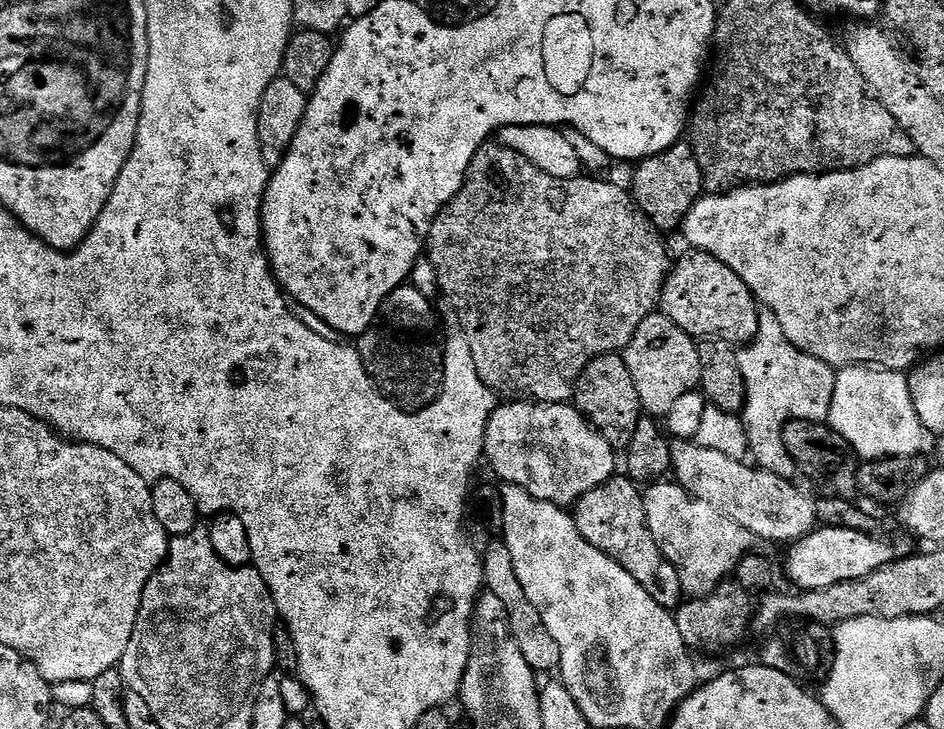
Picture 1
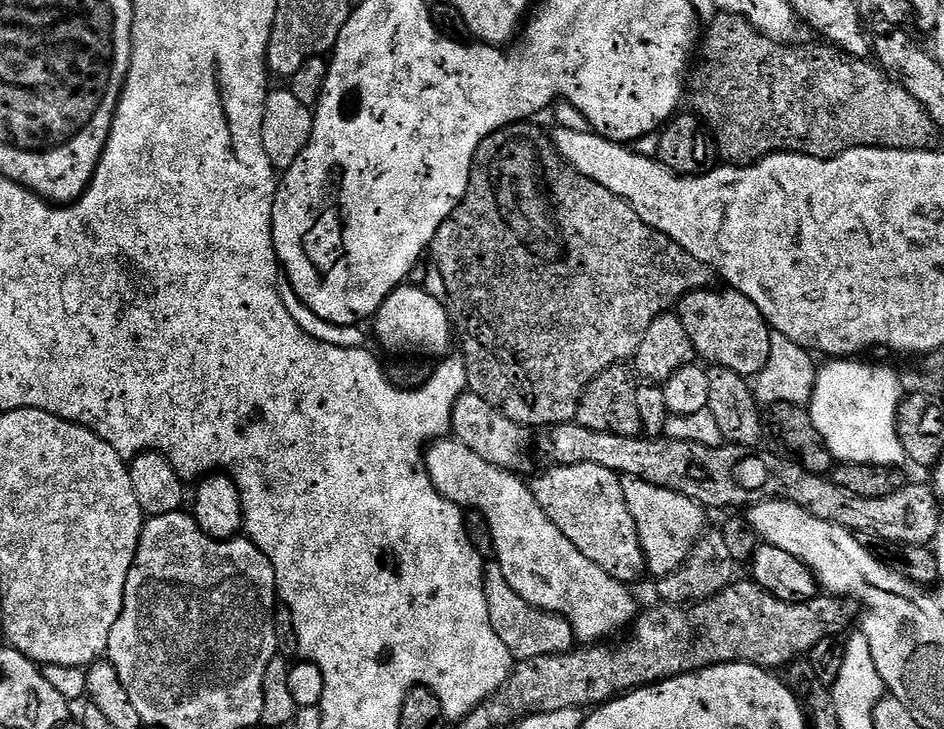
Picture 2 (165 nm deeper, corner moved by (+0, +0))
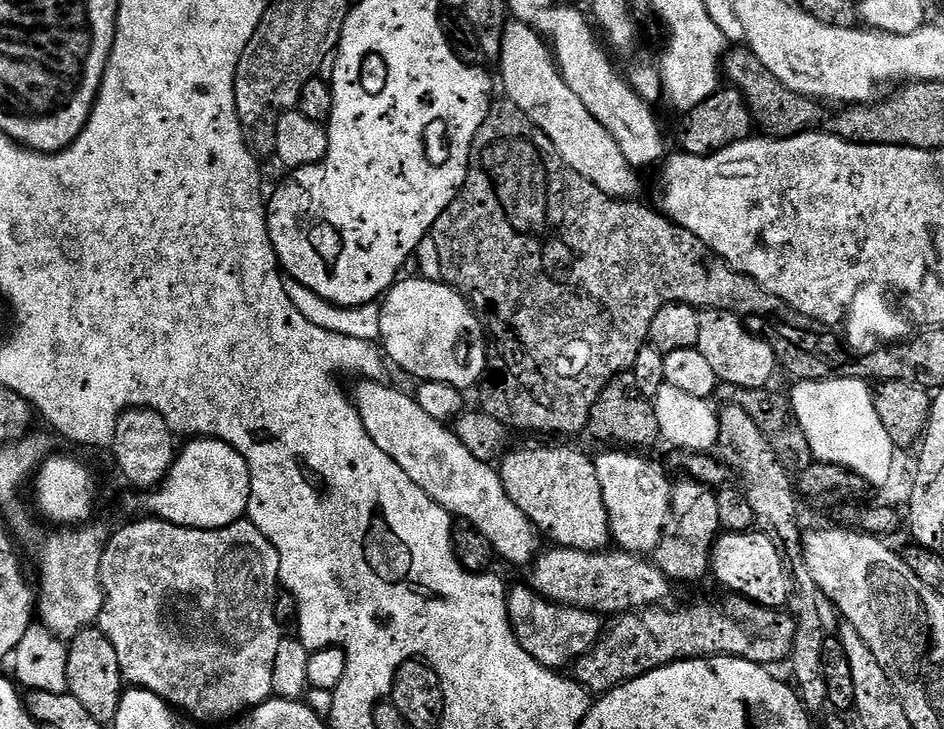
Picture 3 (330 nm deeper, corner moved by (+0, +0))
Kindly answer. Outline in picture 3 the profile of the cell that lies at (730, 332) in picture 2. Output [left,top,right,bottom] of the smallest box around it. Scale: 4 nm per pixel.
[698,308,778,388]

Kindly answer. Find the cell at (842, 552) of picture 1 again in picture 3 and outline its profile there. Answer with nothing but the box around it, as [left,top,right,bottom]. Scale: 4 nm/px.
[711,530,793,609]

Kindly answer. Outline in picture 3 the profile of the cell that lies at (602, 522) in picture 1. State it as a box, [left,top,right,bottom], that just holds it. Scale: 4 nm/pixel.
[498,448,613,552]

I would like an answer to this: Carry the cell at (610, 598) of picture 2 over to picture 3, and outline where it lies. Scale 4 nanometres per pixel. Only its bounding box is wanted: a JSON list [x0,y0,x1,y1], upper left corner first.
[354,379,541,565]

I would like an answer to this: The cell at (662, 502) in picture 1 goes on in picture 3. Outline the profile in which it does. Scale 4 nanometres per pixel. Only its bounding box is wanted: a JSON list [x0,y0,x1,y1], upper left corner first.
[595,450,674,554]

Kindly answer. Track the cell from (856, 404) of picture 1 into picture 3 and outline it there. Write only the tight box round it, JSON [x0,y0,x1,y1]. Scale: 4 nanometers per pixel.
[790,378,897,489]

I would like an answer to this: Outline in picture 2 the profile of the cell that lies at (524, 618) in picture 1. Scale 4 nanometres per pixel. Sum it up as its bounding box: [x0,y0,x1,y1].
[484,562,577,661]

